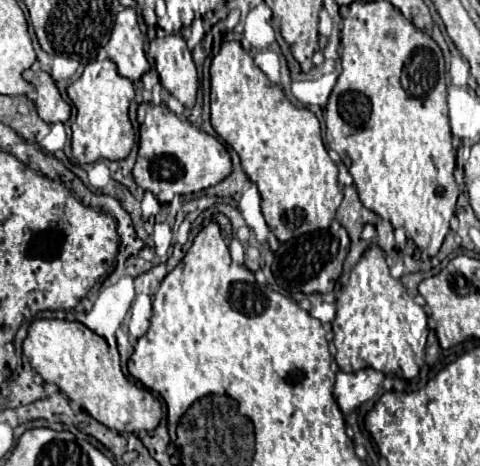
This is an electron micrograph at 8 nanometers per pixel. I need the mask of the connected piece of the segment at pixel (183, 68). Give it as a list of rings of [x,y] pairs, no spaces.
[[[178,35],[154,39],[150,43],[150,55],[154,55],[154,65],[162,87],[184,107],[192,109],[196,103],[198,73],[186,41]]]

